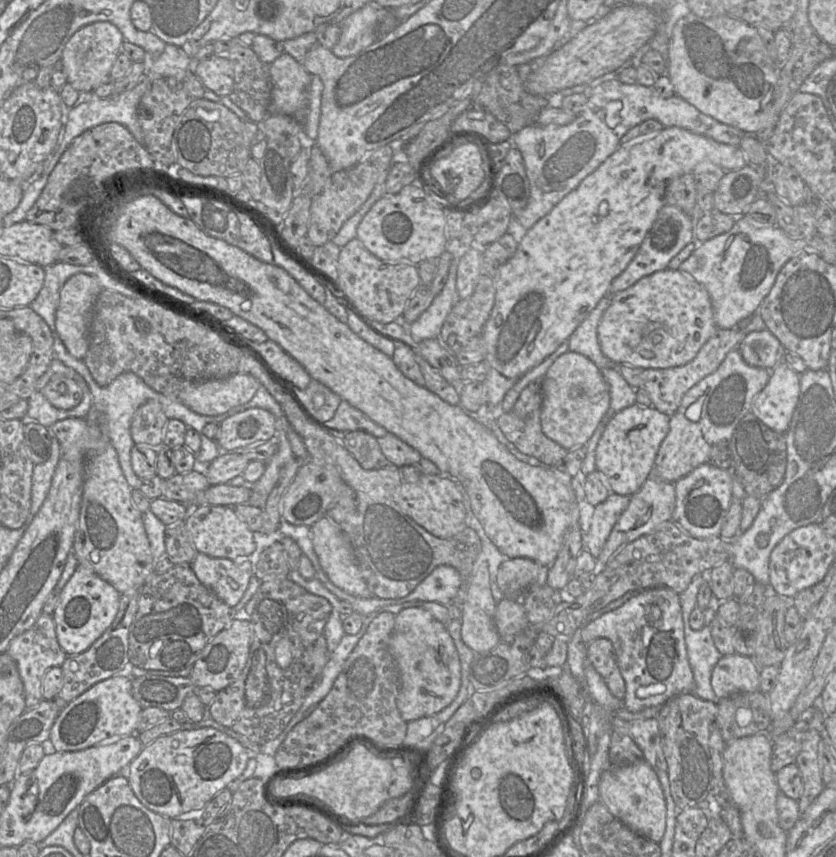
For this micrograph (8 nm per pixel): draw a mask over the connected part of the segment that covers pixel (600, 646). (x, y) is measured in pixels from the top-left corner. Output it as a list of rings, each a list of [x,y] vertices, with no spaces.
[[[597,638],[587,645],[587,659],[605,681],[609,691],[619,700],[626,692],[624,679],[616,662],[612,643],[606,638]]]

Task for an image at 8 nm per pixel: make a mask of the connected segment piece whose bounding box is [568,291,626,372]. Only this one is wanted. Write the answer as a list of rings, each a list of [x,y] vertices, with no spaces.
[[[607,292],[597,306],[576,328],[568,339],[569,351],[580,353],[589,358],[599,369],[612,368],[619,372],[623,363],[608,359],[601,350],[598,339],[598,325],[601,318],[610,306],[614,294]]]

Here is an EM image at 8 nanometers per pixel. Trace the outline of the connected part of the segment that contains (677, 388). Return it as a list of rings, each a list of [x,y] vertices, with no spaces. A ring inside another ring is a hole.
[[[758,313],[744,329],[718,329],[700,348],[696,356],[688,363],[669,368],[647,368],[643,371],[643,387],[651,399],[652,407],[669,416],[678,409],[685,393],[707,375],[713,373],[722,363],[728,352],[737,349],[739,343],[752,331],[767,329]]]

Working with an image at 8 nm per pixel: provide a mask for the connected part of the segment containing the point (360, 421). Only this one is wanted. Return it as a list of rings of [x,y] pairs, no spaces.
[[[345,400],[341,401],[331,420],[320,424],[326,429],[334,429],[342,432],[364,431],[375,438],[382,438],[389,433],[384,427],[373,422]]]

